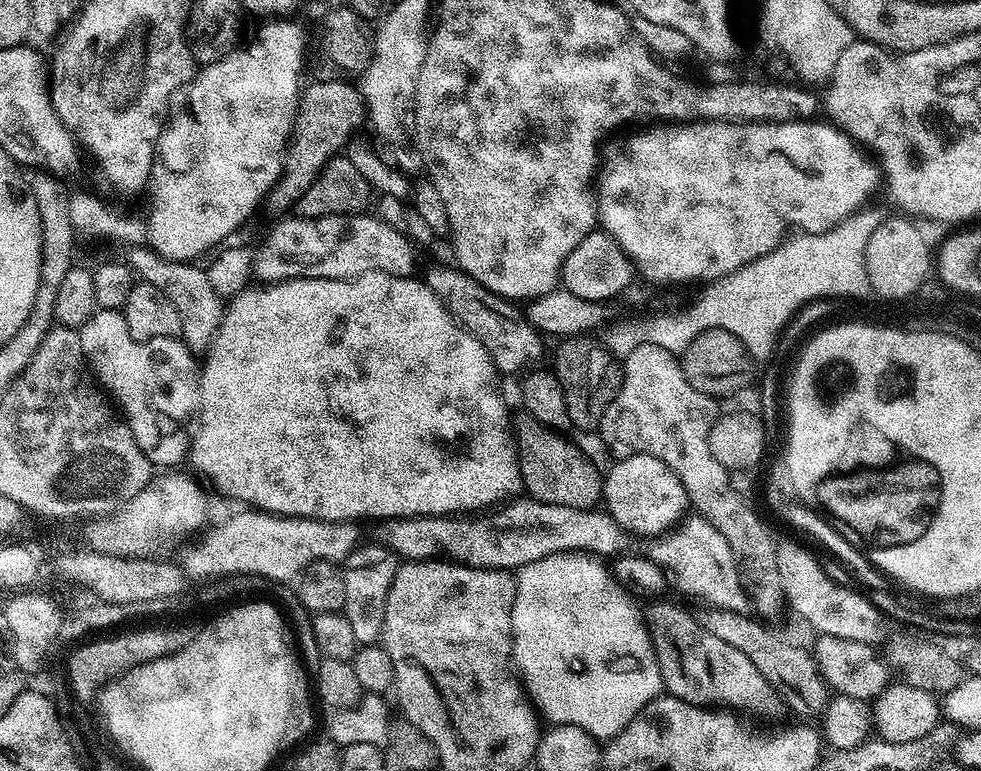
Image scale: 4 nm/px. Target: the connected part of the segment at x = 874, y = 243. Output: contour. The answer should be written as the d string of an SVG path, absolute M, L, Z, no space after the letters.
M900 214L895 215L889 220L888 217L881 219L874 234L870 234L870 242L866 242L864 255L872 292L880 295L879 299L884 302L915 297L928 272L930 276L930 248L928 252L928 244L924 241L923 234L912 225L915 223L911 219Z

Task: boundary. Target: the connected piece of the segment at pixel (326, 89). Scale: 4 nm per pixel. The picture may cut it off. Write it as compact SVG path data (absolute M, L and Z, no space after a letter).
M321 80L312 82L312 85L303 89L300 102L296 110L296 121L292 124L292 135L288 141L288 147L284 153L284 170L276 180L266 197L266 208L276 215L276 218L283 217L295 209L296 203L314 186L314 182L319 178L320 172L336 156L341 155L347 149L349 141L357 135L360 123L365 123L366 105L364 97L361 96L359 87L355 83L343 80Z

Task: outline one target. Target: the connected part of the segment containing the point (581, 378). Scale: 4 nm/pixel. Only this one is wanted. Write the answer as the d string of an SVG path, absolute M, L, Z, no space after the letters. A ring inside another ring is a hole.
M588 334L570 336L559 341L556 348L556 368L554 375L562 386L568 417L572 428L599 429L602 418L620 393L621 365L617 357L603 343L600 344Z

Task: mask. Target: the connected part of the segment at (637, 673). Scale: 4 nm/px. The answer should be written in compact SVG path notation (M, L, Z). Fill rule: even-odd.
M555 552L538 562L530 562L515 573L516 597L512 607L512 655L519 679L522 681L533 705L545 721L557 724L573 724L597 738L617 736L631 720L637 719L644 707L661 695L664 683L658 670L658 658L654 654L652 639L648 633L645 613L628 597L629 589L613 576L613 569L603 559L587 552Z

